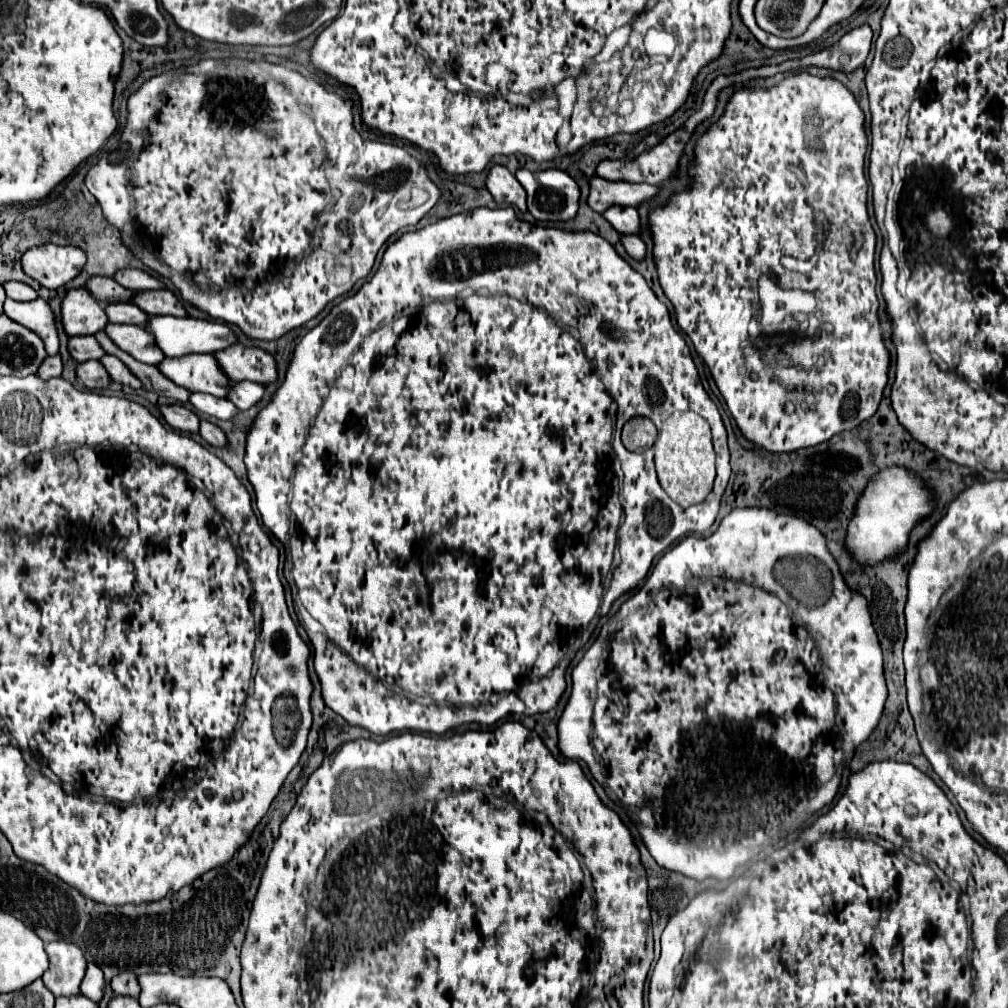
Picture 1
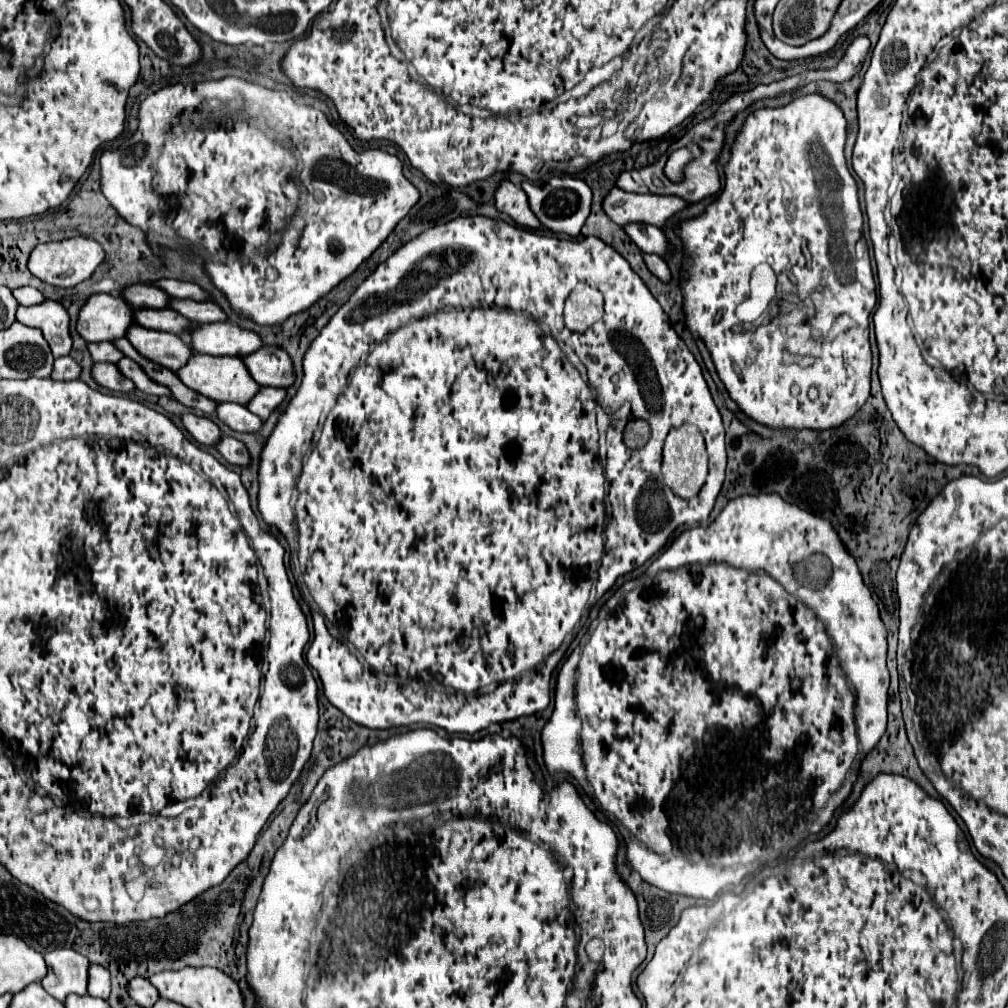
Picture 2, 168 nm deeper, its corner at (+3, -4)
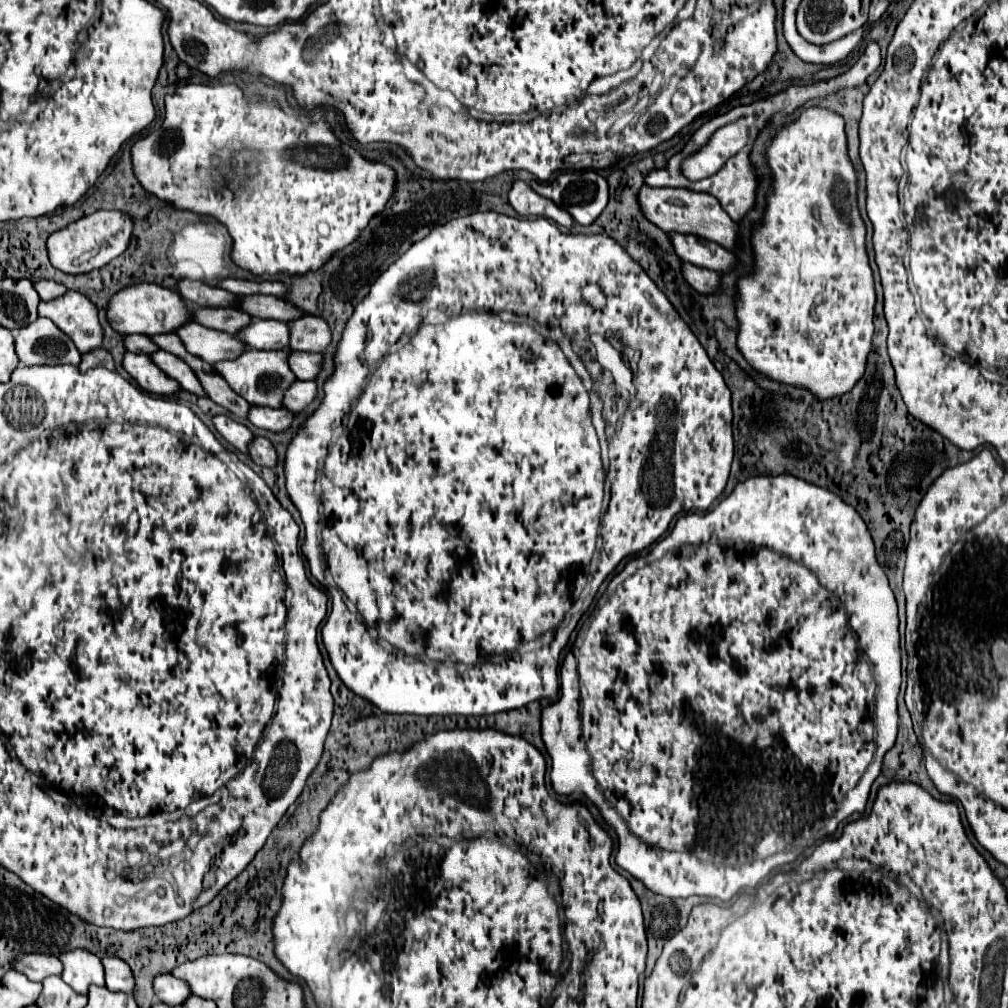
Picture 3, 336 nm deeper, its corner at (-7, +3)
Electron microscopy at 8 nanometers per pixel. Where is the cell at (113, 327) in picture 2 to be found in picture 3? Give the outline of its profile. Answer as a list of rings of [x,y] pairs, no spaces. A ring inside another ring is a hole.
[[[139,283],[127,289],[121,289],[119,293],[115,293],[115,297],[111,297],[107,305],[107,319],[113,331],[121,335],[141,333],[151,337],[157,333],[171,333],[173,329],[191,321],[191,307],[179,297],[175,289],[165,289],[155,283]]]

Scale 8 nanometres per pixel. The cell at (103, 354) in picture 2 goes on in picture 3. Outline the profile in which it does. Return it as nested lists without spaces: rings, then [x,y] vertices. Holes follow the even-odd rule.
[[[127,335],[127,337],[123,337],[123,345],[131,353],[147,353],[149,355],[149,353],[157,351],[157,345],[149,337],[143,337],[143,335]]]

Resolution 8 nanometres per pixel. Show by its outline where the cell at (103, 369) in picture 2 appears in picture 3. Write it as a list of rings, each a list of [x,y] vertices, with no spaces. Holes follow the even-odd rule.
[[[125,353],[123,357],[123,367],[125,371],[141,385],[141,389],[157,395],[173,395],[179,391],[177,381],[171,381],[163,371],[159,371],[149,355],[135,355],[135,353]]]

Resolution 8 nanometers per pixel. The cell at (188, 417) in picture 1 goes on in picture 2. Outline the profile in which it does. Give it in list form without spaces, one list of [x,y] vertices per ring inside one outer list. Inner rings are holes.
[[[183,414],[183,426],[187,428],[187,432],[205,446],[215,446],[221,440],[221,430],[215,422],[211,422],[205,416],[197,416],[197,414]]]

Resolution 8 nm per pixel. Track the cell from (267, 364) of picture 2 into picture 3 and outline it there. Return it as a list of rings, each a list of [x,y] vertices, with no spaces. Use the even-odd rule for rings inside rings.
[[[291,351],[287,357],[291,371],[297,379],[315,379],[321,369],[321,353],[305,353],[305,351]]]

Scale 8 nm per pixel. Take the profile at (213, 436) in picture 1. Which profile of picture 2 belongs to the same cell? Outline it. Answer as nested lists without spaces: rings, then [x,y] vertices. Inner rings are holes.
[[[223,436],[221,442],[215,446],[221,456],[229,462],[229,464],[237,464],[237,466],[249,466],[251,464],[251,454],[247,450],[247,446],[235,438]]]

